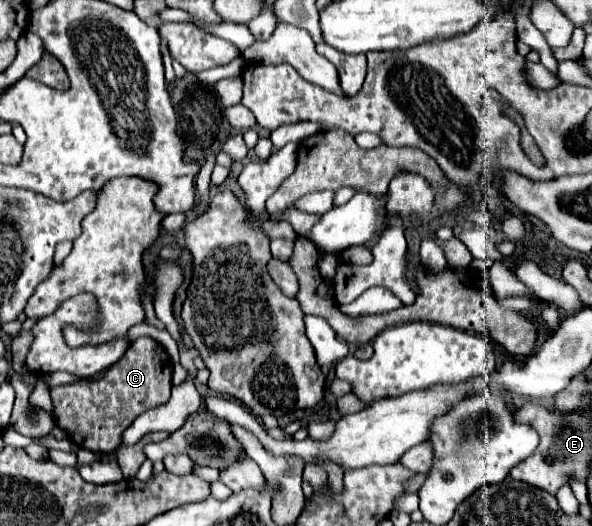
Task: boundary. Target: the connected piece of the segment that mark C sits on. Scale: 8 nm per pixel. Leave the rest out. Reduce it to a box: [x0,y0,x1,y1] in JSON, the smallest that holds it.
[52,338,172,454]

